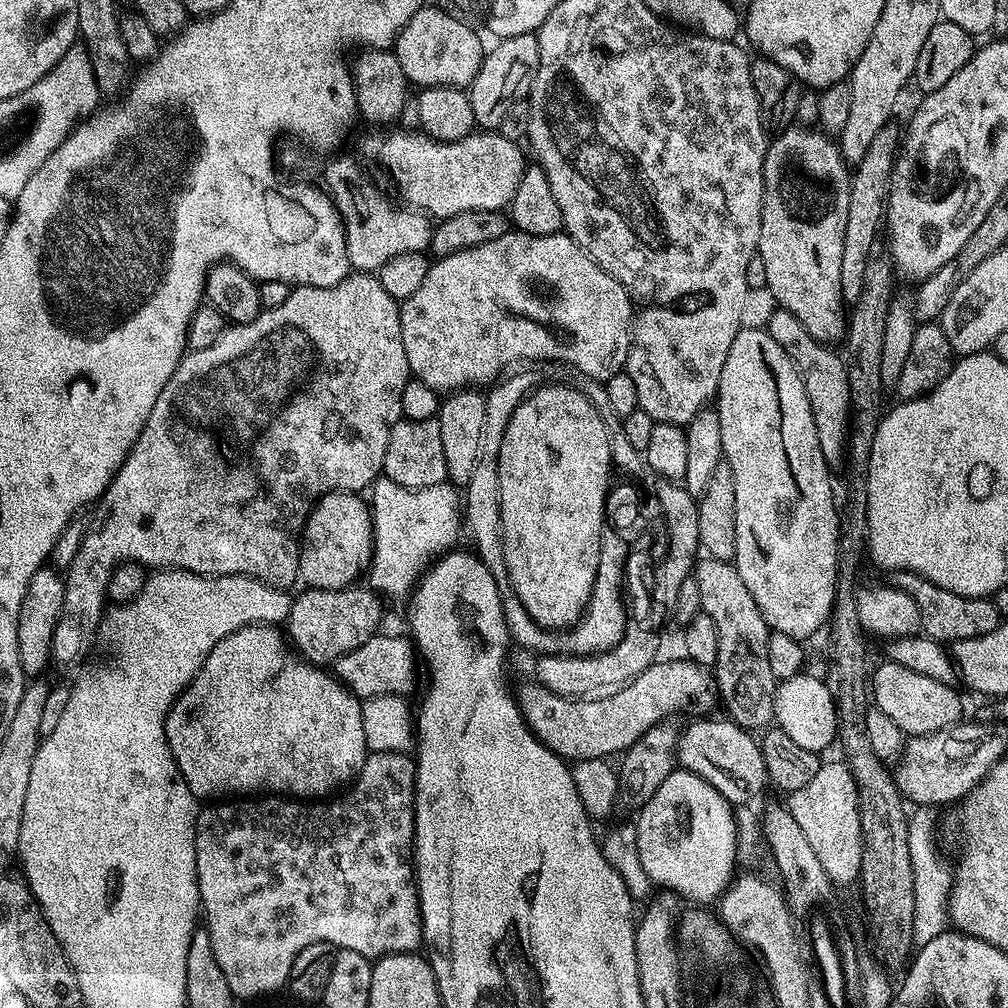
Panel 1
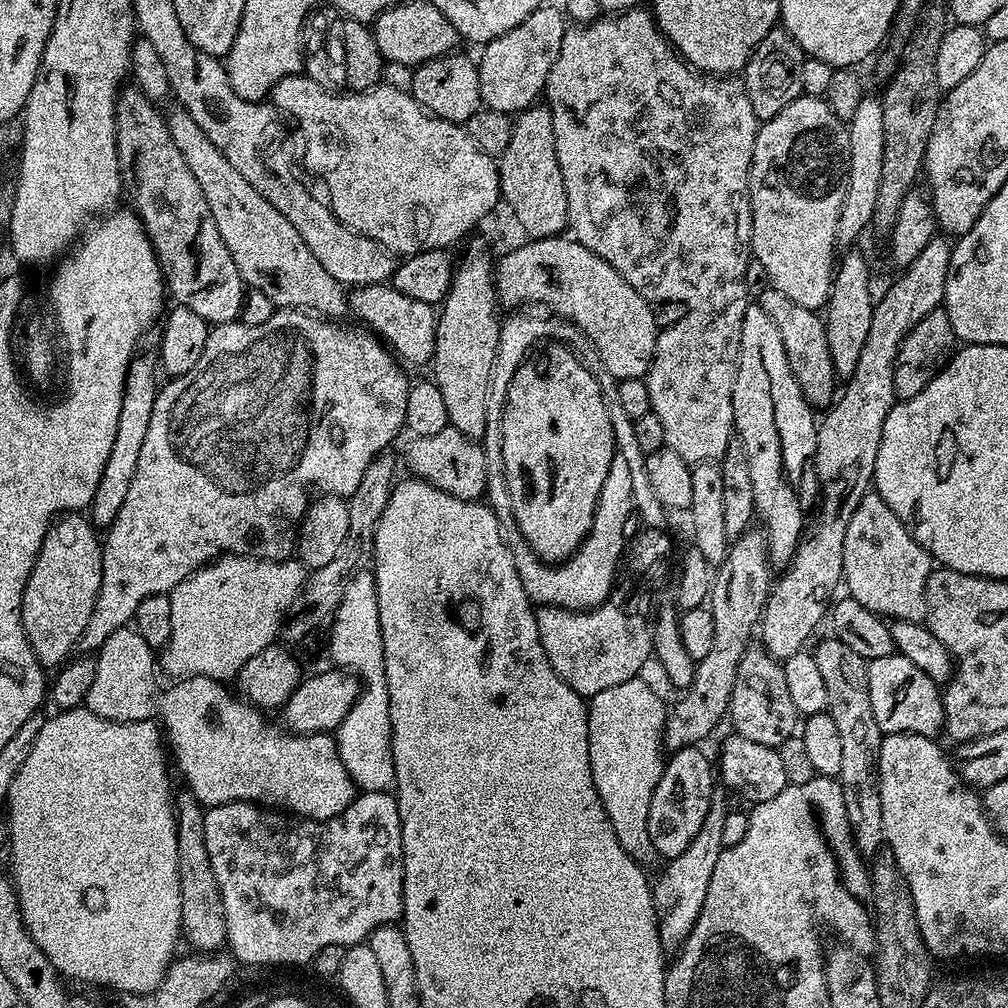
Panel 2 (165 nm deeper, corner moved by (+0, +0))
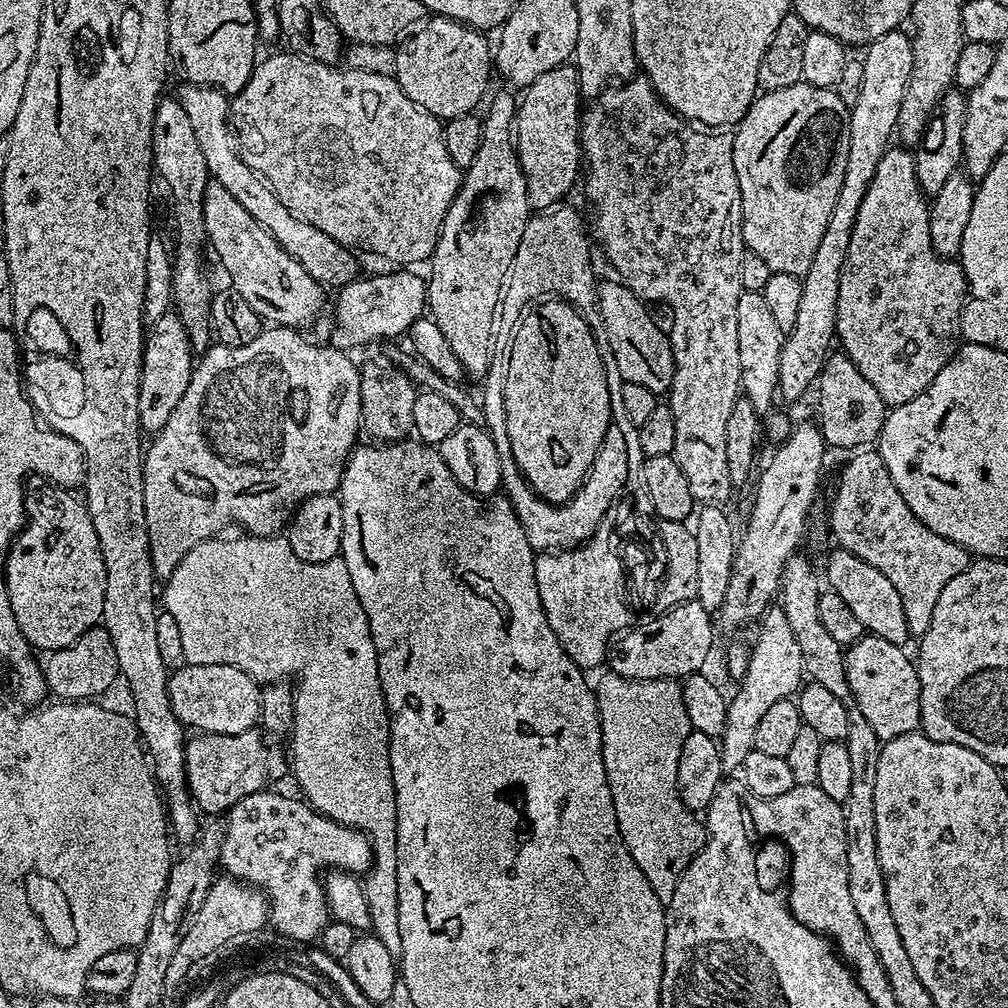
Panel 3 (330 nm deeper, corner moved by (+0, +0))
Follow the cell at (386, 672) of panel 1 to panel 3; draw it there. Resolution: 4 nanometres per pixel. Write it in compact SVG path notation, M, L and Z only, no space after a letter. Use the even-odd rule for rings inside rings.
M251 728L242 734L196 734L185 743L186 778L192 800L201 813L216 816L227 813L228 809L255 792L265 791L275 780L290 772L286 752L272 744L264 744L263 731Z

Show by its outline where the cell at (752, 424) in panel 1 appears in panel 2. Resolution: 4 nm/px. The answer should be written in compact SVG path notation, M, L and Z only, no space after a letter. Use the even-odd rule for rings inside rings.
M749 303L742 318L740 344L740 364L736 368L736 381L732 387L734 402L734 432L746 446L746 458L750 462L750 478L754 485L754 502L759 523L764 523L768 542L768 559L773 565L786 566L792 561L792 555L800 545L806 527L804 508L800 505L800 479L804 476L804 467L809 467L816 454L817 417L808 399L802 394L794 374L790 370L790 362L786 362L786 350L782 350L782 338L778 338L778 330L774 322L770 322L770 314L760 308L759 303Z

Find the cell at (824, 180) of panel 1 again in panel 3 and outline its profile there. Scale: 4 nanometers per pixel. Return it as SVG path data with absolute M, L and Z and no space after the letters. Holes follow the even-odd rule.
M803 82L794 86L786 86L786 90L774 90L757 95L746 114L735 125L732 136L734 150L734 170L738 174L738 188L742 194L742 234L747 251L758 254L770 270L778 274L790 274L803 278L806 270L810 270L810 262L814 262L814 253L818 251L818 242L822 242L822 234L826 234L826 222L830 222L830 214L834 210L834 202L838 202L838 190L842 190L842 178L846 174L846 158L850 158L850 109L844 105L842 98L831 88L819 88Z

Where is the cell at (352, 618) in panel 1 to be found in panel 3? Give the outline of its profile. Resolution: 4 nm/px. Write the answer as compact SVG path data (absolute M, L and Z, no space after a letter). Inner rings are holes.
M189 664L168 677L168 693L174 714L185 729L203 734L242 734L260 724L261 685L238 666Z

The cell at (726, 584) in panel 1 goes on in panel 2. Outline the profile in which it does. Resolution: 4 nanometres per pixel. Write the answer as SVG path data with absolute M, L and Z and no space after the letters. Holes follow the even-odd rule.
M749 646L742 654L742 662L738 662L738 674L734 678L734 694L730 694L728 716L736 727L733 728L735 735L775 749L779 749L780 744L797 731L798 713L786 687L784 665L763 646Z

